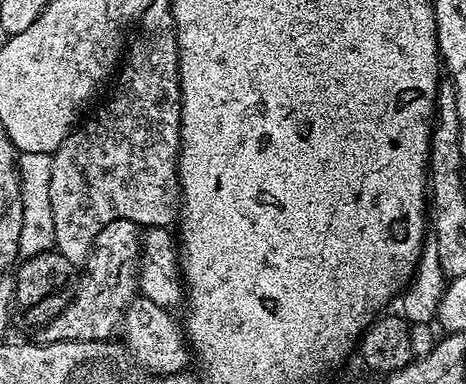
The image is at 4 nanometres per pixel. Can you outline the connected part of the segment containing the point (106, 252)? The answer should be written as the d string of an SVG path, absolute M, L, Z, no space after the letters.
M115 220L98 230L98 238L94 238L88 255L88 263L76 281L74 298L66 310L58 314L58 318L46 322L39 329L39 343L110 340L117 335L124 311L138 296L140 234L138 225L129 220Z

